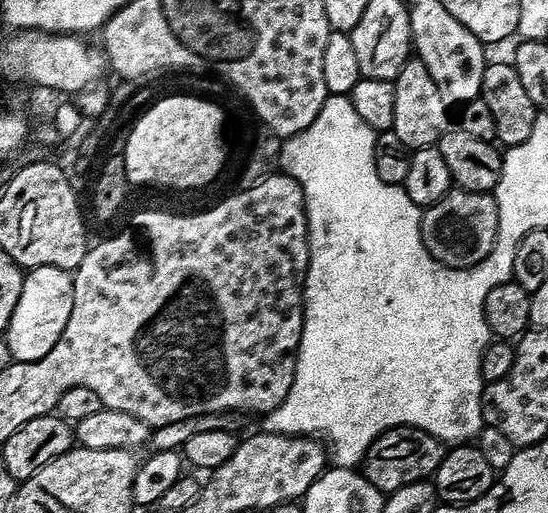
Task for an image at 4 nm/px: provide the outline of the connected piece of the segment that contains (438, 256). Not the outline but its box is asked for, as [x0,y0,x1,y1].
[420,186,498,268]

